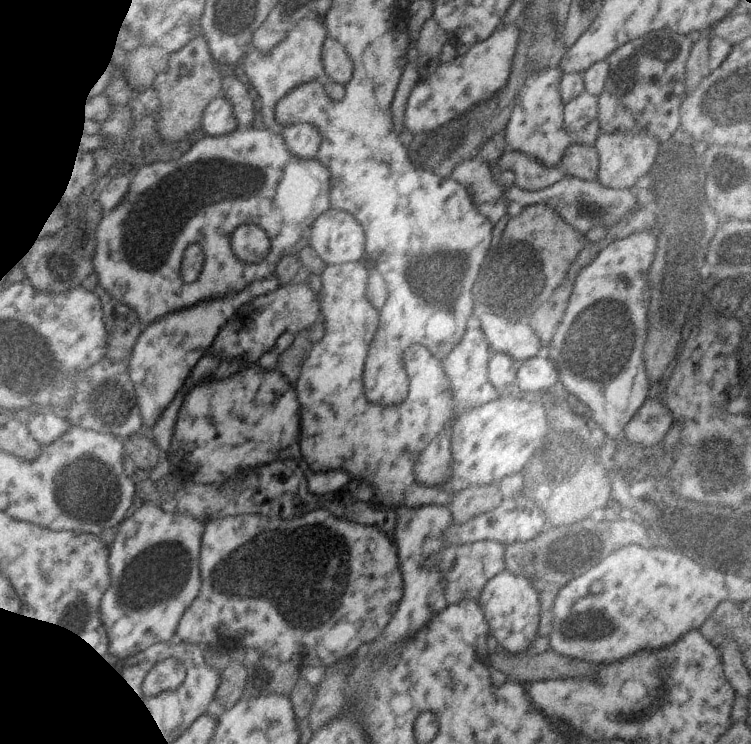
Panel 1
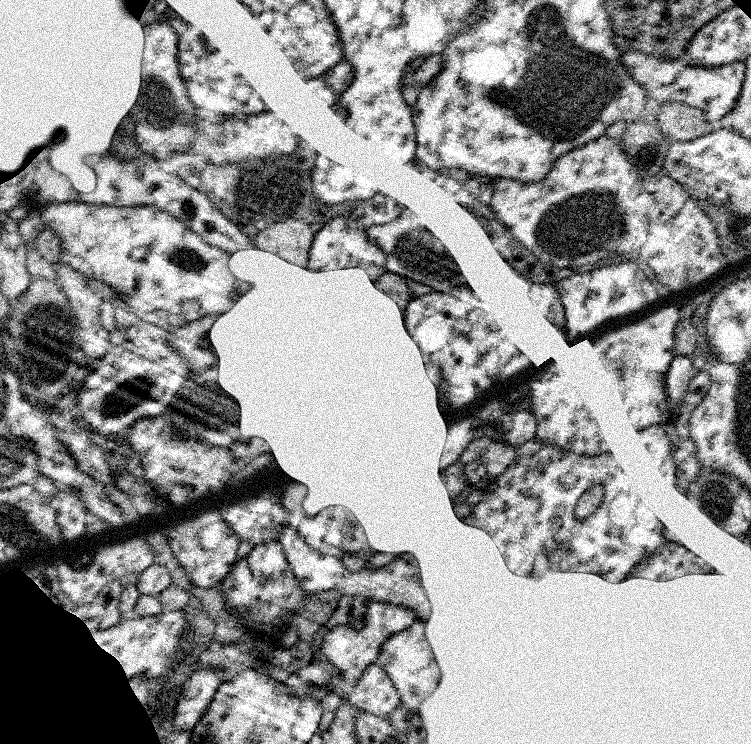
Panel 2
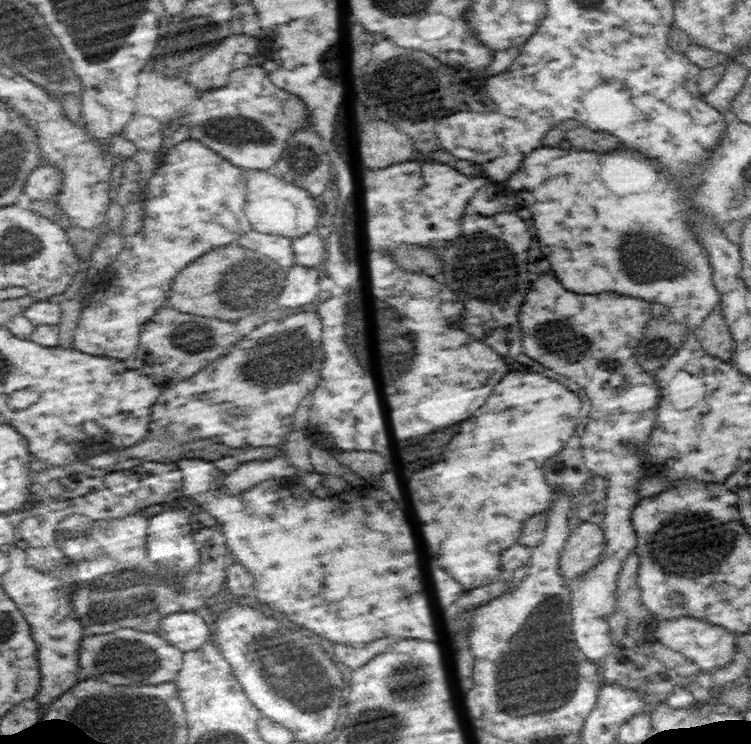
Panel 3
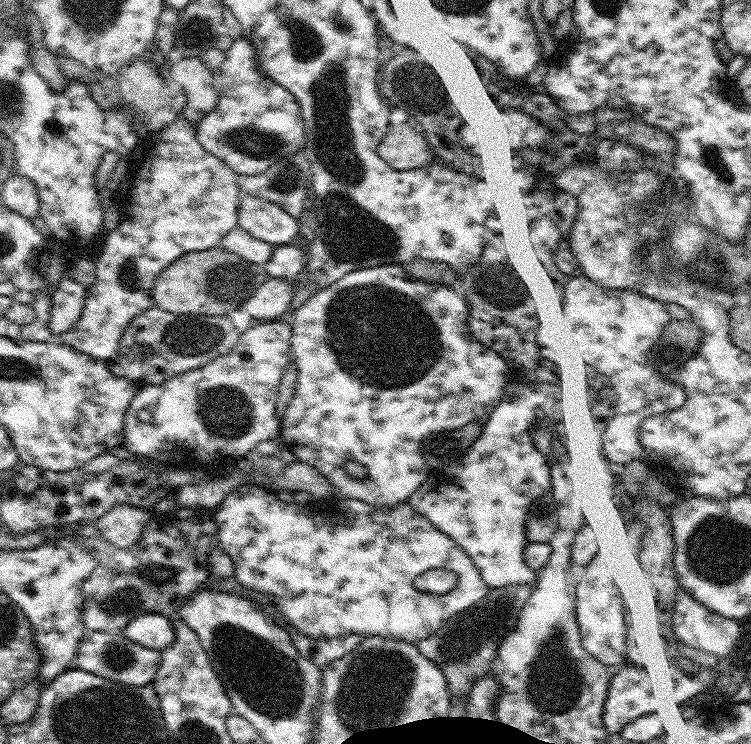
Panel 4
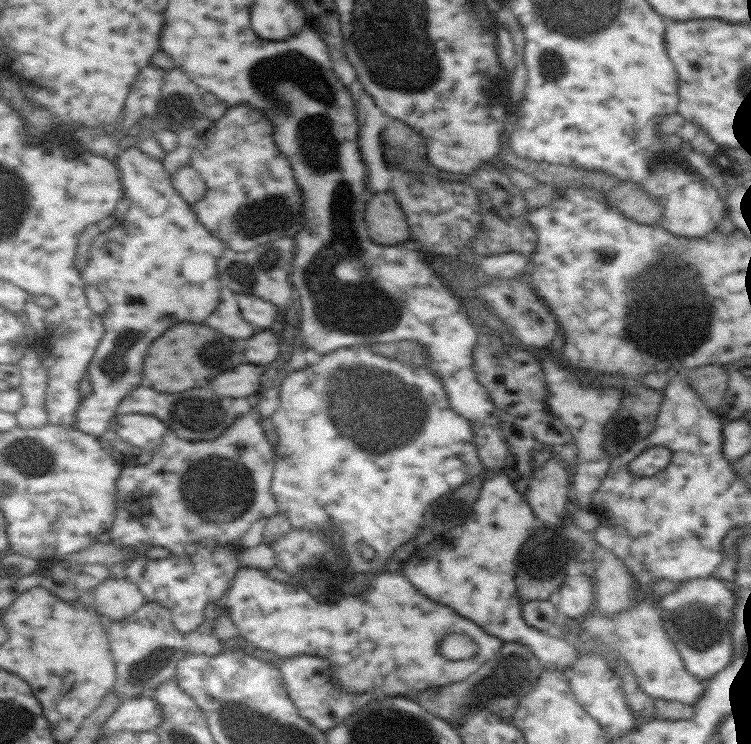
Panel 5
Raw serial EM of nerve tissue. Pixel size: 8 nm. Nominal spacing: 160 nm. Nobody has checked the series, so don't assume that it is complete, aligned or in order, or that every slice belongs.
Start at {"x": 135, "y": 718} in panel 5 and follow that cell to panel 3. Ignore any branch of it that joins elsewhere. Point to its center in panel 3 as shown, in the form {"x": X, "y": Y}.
{"x": 187, "y": 632}

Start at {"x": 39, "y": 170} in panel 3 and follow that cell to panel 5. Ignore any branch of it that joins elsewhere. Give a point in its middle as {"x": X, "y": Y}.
{"x": 4, "y": 291}

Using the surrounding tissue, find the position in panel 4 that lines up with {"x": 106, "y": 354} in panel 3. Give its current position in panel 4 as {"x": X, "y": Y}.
{"x": 92, "y": 352}

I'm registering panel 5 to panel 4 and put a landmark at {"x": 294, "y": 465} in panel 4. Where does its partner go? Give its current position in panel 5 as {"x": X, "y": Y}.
{"x": 291, "y": 537}

